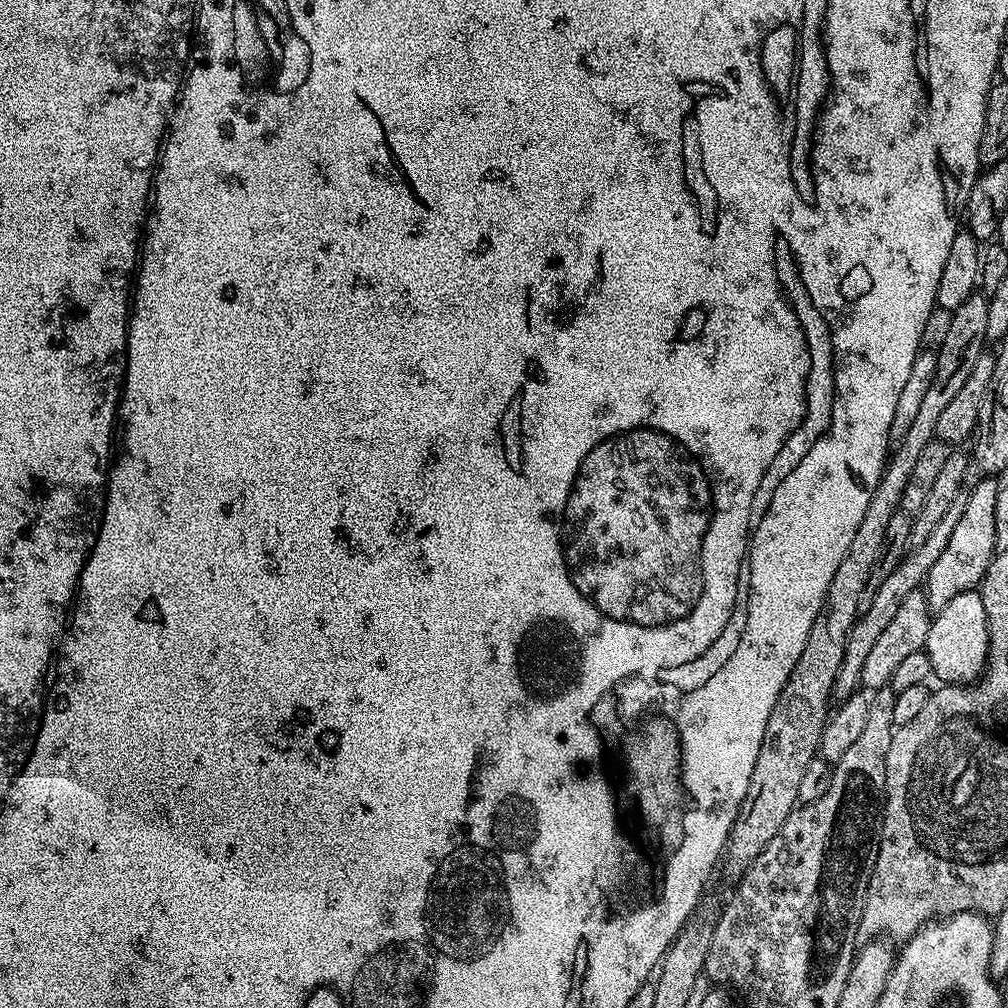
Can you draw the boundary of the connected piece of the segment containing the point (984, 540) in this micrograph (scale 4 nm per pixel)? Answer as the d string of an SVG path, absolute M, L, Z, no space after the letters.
M989 478L979 480L969 491L962 519L958 526L954 526L954 534L950 534L946 550L942 550L938 562L934 562L926 581L928 607L933 613L941 612L953 598L958 598L958 594L973 591L983 580L992 557L997 553L994 542L994 510L999 489L1000 484Z

